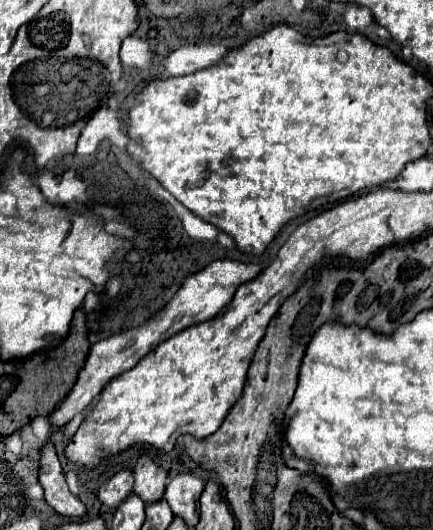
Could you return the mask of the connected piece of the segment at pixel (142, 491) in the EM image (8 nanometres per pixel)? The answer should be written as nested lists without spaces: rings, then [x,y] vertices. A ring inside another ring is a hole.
[[[140,454],[138,464],[136,464],[136,482],[134,482],[134,492],[144,500],[160,500],[164,496],[166,488],[166,470],[160,468],[148,454]]]

